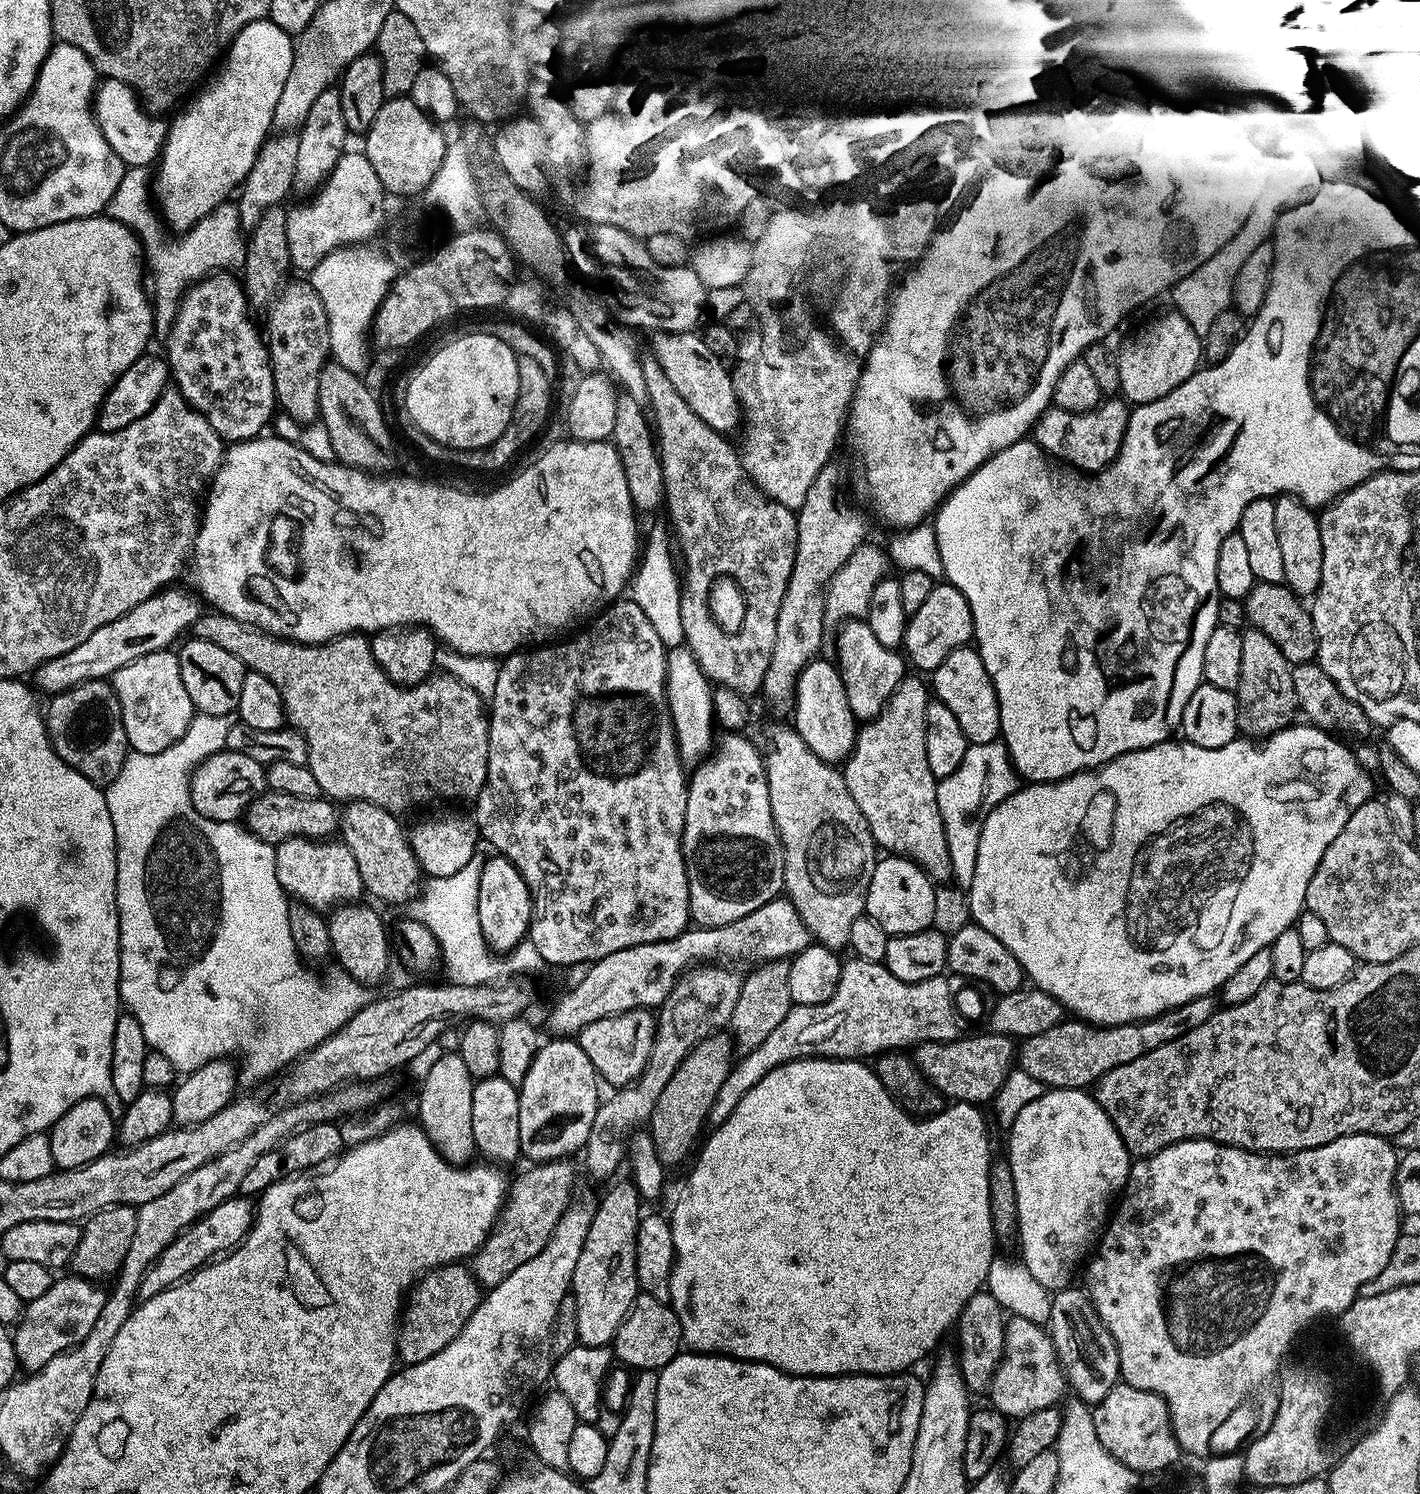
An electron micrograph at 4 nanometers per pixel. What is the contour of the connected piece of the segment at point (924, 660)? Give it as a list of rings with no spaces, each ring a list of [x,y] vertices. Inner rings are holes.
[[[940,582],[940,585],[929,587],[928,597],[918,606],[916,612],[908,616],[908,624],[904,628],[904,643],[902,645],[903,655],[906,657],[907,663],[912,664],[924,674],[931,674],[936,671],[943,660],[956,648],[963,648],[973,639],[972,634],[972,615],[970,614],[970,606],[966,602],[966,598],[952,584]]]

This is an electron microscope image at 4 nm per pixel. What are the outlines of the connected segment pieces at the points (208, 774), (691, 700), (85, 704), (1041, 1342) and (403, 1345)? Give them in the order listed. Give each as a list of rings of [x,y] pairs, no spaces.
[[[216,752],[192,771],[188,793],[194,810],[208,820],[239,821],[248,805],[265,791],[265,771],[265,765],[254,762],[254,758],[246,758],[241,752]]]
[[[686,646],[679,648],[667,649],[668,654],[668,669],[666,670],[666,691],[668,693],[668,713],[672,716],[672,726],[676,730],[676,747],[680,749],[681,757],[688,758],[688,756],[700,756],[696,758],[704,758],[709,755],[710,749],[714,744],[714,735],[712,736],[712,726],[714,728],[714,715],[712,710],[712,692],[710,691],[710,681],[705,676],[703,670],[698,666],[698,662],[694,658],[694,654]]]
[[[91,680],[72,688],[69,692],[58,692],[51,697],[52,705],[46,708],[46,723],[48,737],[52,740],[52,749],[62,758],[62,762],[69,764],[78,774],[82,774],[90,782],[107,786],[118,778],[124,760],[130,755],[126,730],[122,726],[122,710],[111,683],[108,680]]]
[[[1020,1320],[1018,1326],[1024,1333],[1024,1340],[1012,1341],[1010,1338],[1005,1341],[1004,1357],[990,1385],[991,1407],[1007,1418],[1021,1418],[1031,1412],[1059,1405],[1060,1398],[1066,1393],[1064,1372],[1047,1329],[1026,1320]]]
[[[463,1263],[446,1264],[442,1268],[434,1268],[431,1272],[425,1272],[415,1284],[412,1285],[406,1303],[402,1308],[402,1315],[396,1333],[396,1355],[401,1365],[407,1366],[426,1362],[426,1358],[434,1358],[438,1350],[446,1350],[454,1338],[466,1326],[466,1322],[474,1314],[474,1310],[480,1305],[482,1299],[482,1285],[476,1281],[471,1269]]]

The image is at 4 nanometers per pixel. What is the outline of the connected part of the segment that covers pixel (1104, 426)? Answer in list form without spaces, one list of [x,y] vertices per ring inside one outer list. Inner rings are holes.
[[[1120,398],[1105,399],[1089,412],[1067,412],[1052,406],[1041,414],[1030,436],[1039,448],[1067,467],[1081,474],[1099,474],[1116,461],[1128,429],[1129,411],[1129,405]]]

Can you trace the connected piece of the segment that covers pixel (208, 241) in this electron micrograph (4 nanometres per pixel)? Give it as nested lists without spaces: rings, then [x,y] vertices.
[[[127,167],[115,191],[114,198],[108,203],[106,212],[113,220],[122,221],[136,233],[142,247],[145,265],[150,268],[153,305],[153,335],[160,342],[167,341],[173,328],[174,318],[183,300],[184,290],[192,284],[220,271],[238,272],[245,264],[247,243],[240,227],[240,219],[235,213],[227,216],[224,210],[217,210],[204,216],[192,228],[183,233],[174,243],[164,238],[164,226],[159,215],[154,214],[148,204],[152,198],[146,190],[147,169]]]

